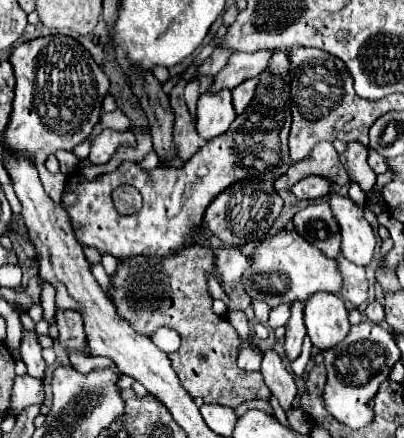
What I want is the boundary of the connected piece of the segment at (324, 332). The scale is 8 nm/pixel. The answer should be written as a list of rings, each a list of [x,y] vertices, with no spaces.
[[[320,291],[320,295],[312,295],[312,299],[308,299],[304,323],[312,345],[318,351],[328,351],[328,347],[340,343],[350,331],[344,301],[338,295],[326,291]]]

